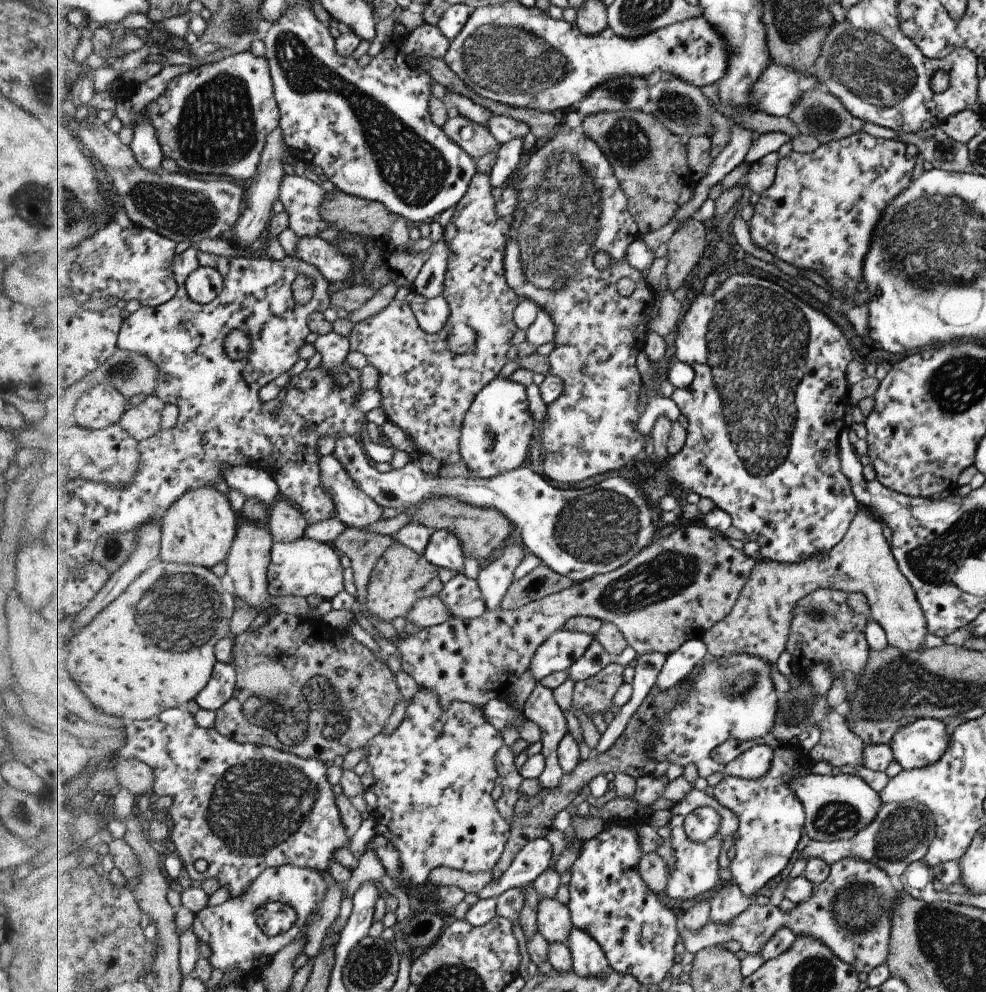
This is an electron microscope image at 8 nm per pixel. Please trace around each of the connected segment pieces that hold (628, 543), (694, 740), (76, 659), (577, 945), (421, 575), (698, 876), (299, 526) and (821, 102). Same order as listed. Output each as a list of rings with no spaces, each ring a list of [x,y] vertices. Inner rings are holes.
[[[356,435],[337,438],[332,454],[342,462],[349,479],[357,482],[383,508],[406,512],[413,505],[447,495],[470,505],[499,509],[510,518],[518,538],[528,550],[574,583],[588,581],[626,565],[656,540],[663,525],[641,489],[617,474],[588,487],[563,490],[546,482],[544,474],[533,472],[527,465],[494,477],[471,476],[469,479],[433,479],[423,474],[419,464],[412,463],[402,469],[379,472]]]
[[[732,653],[723,657],[709,656],[695,668],[694,672],[687,676],[694,686],[690,687],[688,696],[684,702],[677,705],[670,715],[654,729],[654,736],[650,739],[648,751],[659,762],[667,760],[669,763],[677,763],[683,766],[693,762],[697,766],[698,774],[703,778],[709,778],[715,772],[724,775],[743,777],[744,779],[758,779],[765,776],[774,761],[771,750],[756,746],[750,751],[745,751],[729,764],[718,763],[712,755],[713,749],[717,748],[729,739],[738,741],[755,741],[771,733],[778,714],[780,692],[775,689],[775,684],[769,674],[769,664],[761,657],[749,653]]]
[[[159,562],[144,572],[131,586],[102,610],[87,626],[71,637],[67,670],[85,696],[101,711],[125,722],[144,721],[163,711],[186,708],[209,684],[218,661],[217,642],[231,635],[231,616],[236,594],[227,592],[207,567]]]
[[[573,927],[568,938],[574,967],[581,976],[601,976],[611,972],[610,962],[603,947],[588,932]]]
[[[393,543],[373,569],[366,602],[368,612],[386,622],[399,616],[405,619],[418,600],[441,594],[444,582],[440,579],[439,571],[438,566],[431,564],[425,555],[415,552],[414,548],[403,543]]]
[[[694,788],[687,793],[683,800],[677,802],[676,806],[670,808],[670,810],[673,816],[669,821],[669,826],[667,826],[671,830],[670,843],[668,846],[672,848],[672,854],[676,858],[676,865],[673,870],[670,869],[672,873],[665,894],[671,898],[693,900],[693,898],[697,898],[697,896],[703,896],[705,892],[709,892],[713,886],[717,886],[717,884],[721,882],[721,874],[719,874],[719,872],[721,872],[721,868],[719,868],[719,854],[721,854],[721,848],[723,848],[723,840],[725,840],[727,836],[734,838],[735,831],[740,825],[739,819],[732,810],[723,806],[714,796],[707,796],[704,791],[699,791]],[[701,806],[711,806],[717,809],[722,816],[717,834],[704,843],[691,841],[691,838],[689,838],[685,830],[687,816]]]
[[[279,498],[270,509],[268,526],[274,542],[293,542],[304,536],[308,520],[304,512],[289,499]]]
[[[810,87],[802,92],[800,101],[788,118],[797,126],[799,133],[814,136],[820,145],[858,133],[864,123],[861,119],[851,116],[838,98],[836,99],[831,93],[823,92],[815,87]]]

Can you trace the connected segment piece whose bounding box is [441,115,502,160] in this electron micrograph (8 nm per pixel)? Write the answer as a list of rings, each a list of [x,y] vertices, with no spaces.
[[[463,115],[449,119],[441,128],[448,137],[476,160],[491,153],[496,153],[498,156],[501,150],[501,142],[487,127],[477,124]]]

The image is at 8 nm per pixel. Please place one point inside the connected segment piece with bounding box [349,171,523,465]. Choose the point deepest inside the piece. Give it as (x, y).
(427, 390)

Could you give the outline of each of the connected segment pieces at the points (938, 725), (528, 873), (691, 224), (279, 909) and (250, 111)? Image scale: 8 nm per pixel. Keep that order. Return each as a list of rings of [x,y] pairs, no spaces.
[[[925,717],[899,727],[887,746],[902,769],[921,768],[935,762],[947,748],[945,722]]]
[[[547,838],[529,842],[515,857],[503,876],[494,879],[479,894],[480,898],[499,898],[507,890],[533,883],[553,862],[553,846]]]
[[[691,219],[685,226],[680,226],[675,231],[675,234],[667,243],[669,247],[668,263],[666,267],[666,278],[668,280],[668,287],[675,292],[681,286],[687,286],[689,274],[693,272],[693,268],[699,264],[699,260],[703,258],[705,250],[707,250],[707,230],[705,230],[702,221]]]
[[[271,902],[259,906],[256,912],[259,926],[272,937],[288,931],[298,919],[284,902]]]
[[[251,51],[227,53],[216,62],[205,63],[177,75],[159,98],[136,114],[133,114],[130,101],[119,101],[113,112],[123,125],[132,123],[133,128],[145,113],[151,115],[165,156],[175,160],[179,170],[188,174],[197,172],[210,177],[233,178],[245,184],[257,174],[267,139],[279,128],[282,120],[281,108],[275,96],[270,58]]]

